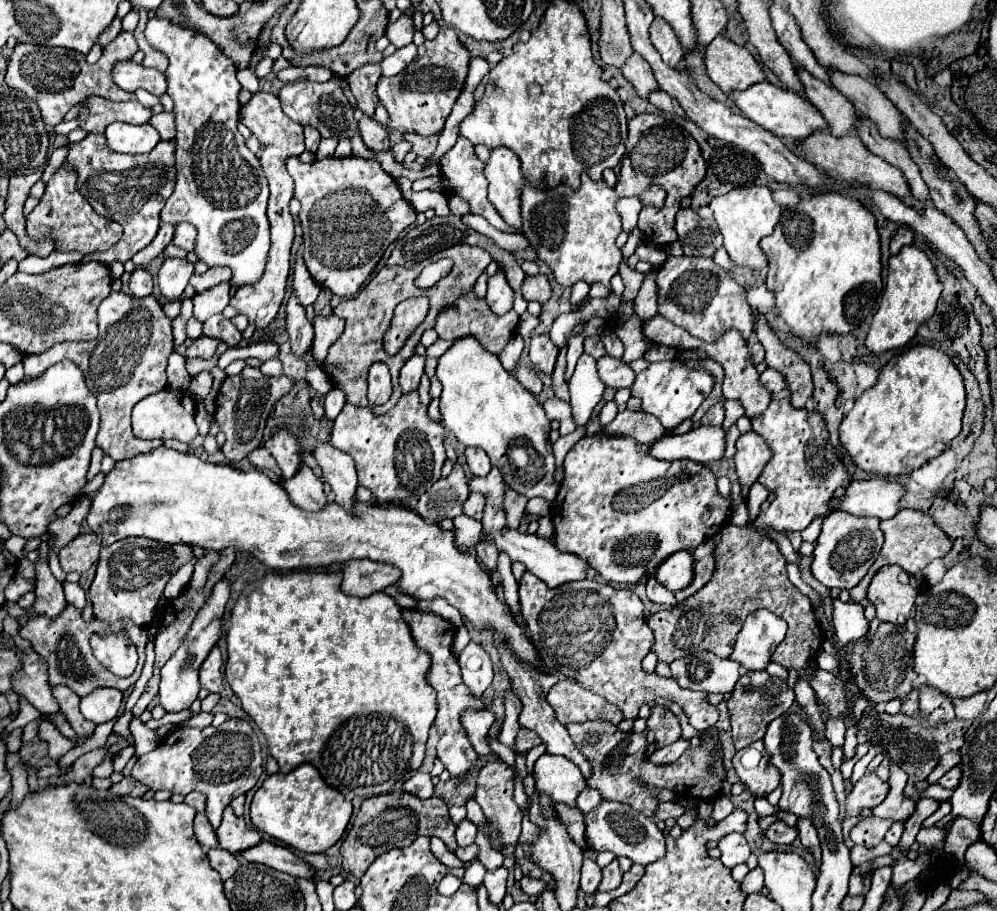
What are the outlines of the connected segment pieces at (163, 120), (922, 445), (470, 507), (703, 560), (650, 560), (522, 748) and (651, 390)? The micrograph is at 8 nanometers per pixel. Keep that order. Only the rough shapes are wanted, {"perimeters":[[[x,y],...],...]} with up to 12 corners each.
{"perimeters":[[[173,112],[155,114],[151,124],[163,140],[175,136]],[[933,346],[893,356],[839,438],[911,474],[961,432],[965,386]],[[471,492],[465,514],[481,520],[485,508],[485,496]],[[717,542],[701,544],[693,552],[695,578],[675,594],[681,600],[699,592],[715,572]],[[583,436],[555,544],[637,584],[729,520],[733,498],[653,442]],[[519,728],[513,750],[527,754],[543,744],[533,730]],[[681,360],[637,374],[631,394],[665,430],[691,418],[715,378]]]}

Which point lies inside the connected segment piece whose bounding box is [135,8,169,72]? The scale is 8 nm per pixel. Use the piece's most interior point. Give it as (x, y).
(154, 59)

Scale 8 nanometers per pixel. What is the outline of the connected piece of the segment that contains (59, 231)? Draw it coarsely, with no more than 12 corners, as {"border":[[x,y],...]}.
{"border":[[69,162],[27,216],[61,252],[109,250],[123,234],[77,190]]}

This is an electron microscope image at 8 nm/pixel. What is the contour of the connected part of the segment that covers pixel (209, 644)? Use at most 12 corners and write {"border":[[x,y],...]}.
{"border":[[231,582],[213,586],[177,652],[161,668],[159,704],[197,700],[199,666],[223,634]]}

